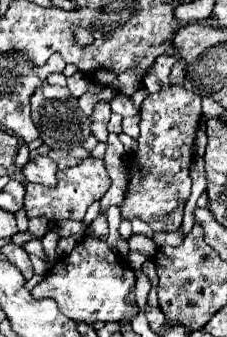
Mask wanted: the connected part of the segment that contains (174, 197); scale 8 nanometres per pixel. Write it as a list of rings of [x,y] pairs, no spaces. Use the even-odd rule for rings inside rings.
[[[168,86],[166,90],[148,94],[140,108],[138,152],[130,162],[130,182],[122,204],[122,218],[140,216],[154,232],[176,230],[182,224],[184,206],[190,198],[190,162],[194,154],[194,138],[202,118],[202,96],[188,92],[184,86]]]

